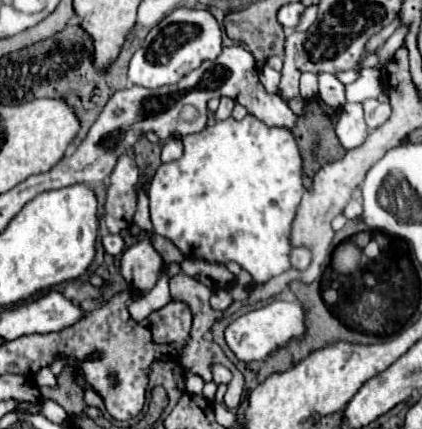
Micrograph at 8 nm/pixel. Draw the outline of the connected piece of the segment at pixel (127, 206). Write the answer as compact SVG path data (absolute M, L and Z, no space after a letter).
M128 155L119 157L105 200L105 222L111 234L119 234L133 224L133 214L137 210L137 182L139 170L135 160Z

